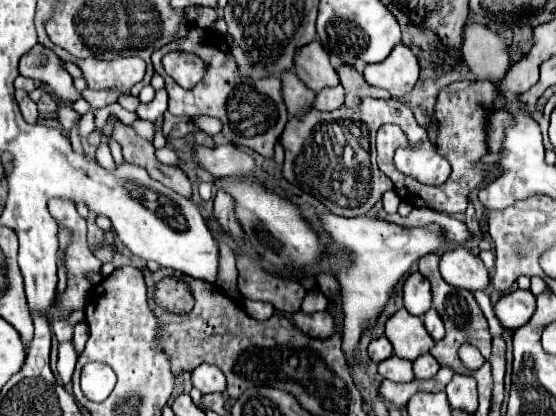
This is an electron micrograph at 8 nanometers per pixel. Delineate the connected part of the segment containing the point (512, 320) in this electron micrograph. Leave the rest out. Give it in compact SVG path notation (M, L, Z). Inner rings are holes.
M529 290L509 292L499 298L493 312L505 330L517 330L531 320L535 312L535 296Z

